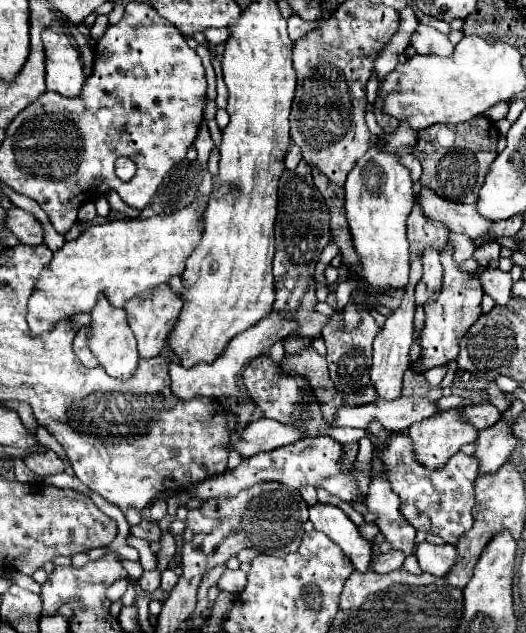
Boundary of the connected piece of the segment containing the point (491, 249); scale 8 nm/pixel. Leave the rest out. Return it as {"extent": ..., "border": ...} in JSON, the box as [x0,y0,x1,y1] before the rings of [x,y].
{"extent":[473,243,499,267],"border":[[[499,243],[483,245],[481,249],[475,249],[473,259],[479,263],[479,267],[487,267],[491,259],[499,259]]]}

